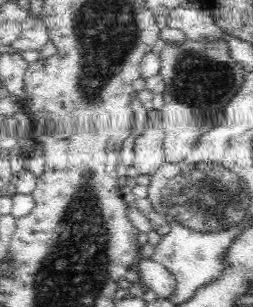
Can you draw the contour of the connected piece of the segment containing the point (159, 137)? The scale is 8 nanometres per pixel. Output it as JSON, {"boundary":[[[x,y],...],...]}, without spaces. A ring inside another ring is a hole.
{"boundary":[[[153,108],[147,113],[145,123],[144,132],[135,141],[133,166],[140,175],[152,176],[165,163],[165,133],[160,125],[160,112]]]}

